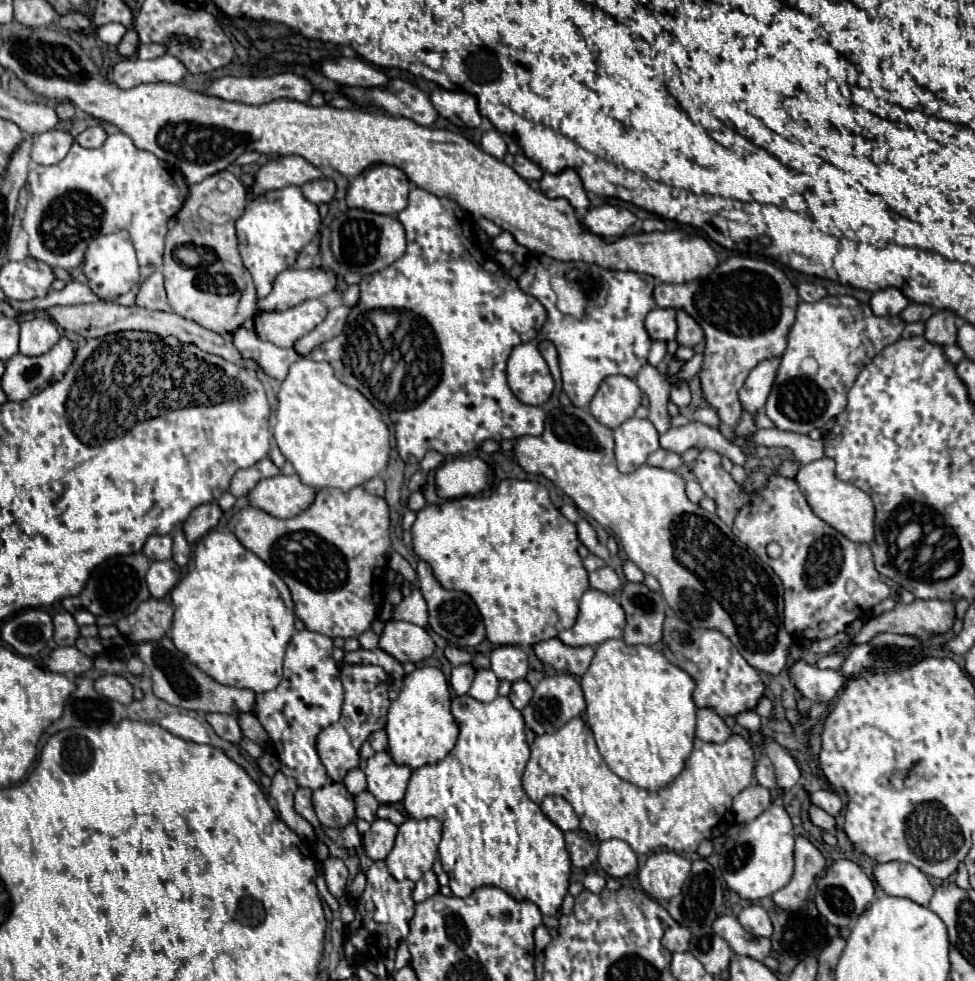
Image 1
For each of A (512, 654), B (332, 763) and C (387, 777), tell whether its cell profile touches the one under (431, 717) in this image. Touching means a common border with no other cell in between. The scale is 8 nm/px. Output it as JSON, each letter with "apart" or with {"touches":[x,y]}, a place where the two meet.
{"A":"apart","B":{"touches":[387,713]},"C":{"touches":[396,762]}}

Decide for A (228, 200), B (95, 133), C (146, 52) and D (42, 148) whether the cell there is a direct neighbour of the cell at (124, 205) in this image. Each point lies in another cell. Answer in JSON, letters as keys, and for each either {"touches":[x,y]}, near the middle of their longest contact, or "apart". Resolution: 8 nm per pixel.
{"A":{"touches":[163,248]},"B":{"touches":[92,147]},"C":"apart","D":{"touches":[55,162]}}

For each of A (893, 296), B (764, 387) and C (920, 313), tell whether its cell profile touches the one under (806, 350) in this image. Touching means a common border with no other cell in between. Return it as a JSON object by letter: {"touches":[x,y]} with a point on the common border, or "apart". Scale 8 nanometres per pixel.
{"A":{"touches":[877,314]},"B":{"touches":[772,384]},"C":{"touches":[901,319]}}

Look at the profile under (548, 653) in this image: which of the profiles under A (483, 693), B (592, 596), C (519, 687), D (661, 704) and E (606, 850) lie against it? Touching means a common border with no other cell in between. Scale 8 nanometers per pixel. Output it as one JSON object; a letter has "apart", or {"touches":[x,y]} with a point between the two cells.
{"A":"apart","B":{"touches":[574,646]},"C":"apart","D":{"touches":[590,662]},"E":"apart"}

